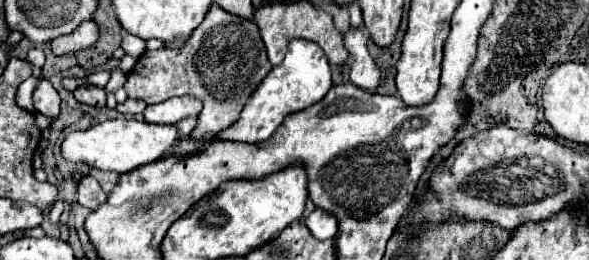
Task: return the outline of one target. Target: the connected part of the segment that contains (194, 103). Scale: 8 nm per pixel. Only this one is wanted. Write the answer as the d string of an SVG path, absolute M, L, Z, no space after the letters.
M188 95L172 97L158 105L148 105L144 109L144 121L156 125L176 125L186 117L196 117L200 113L202 103Z

